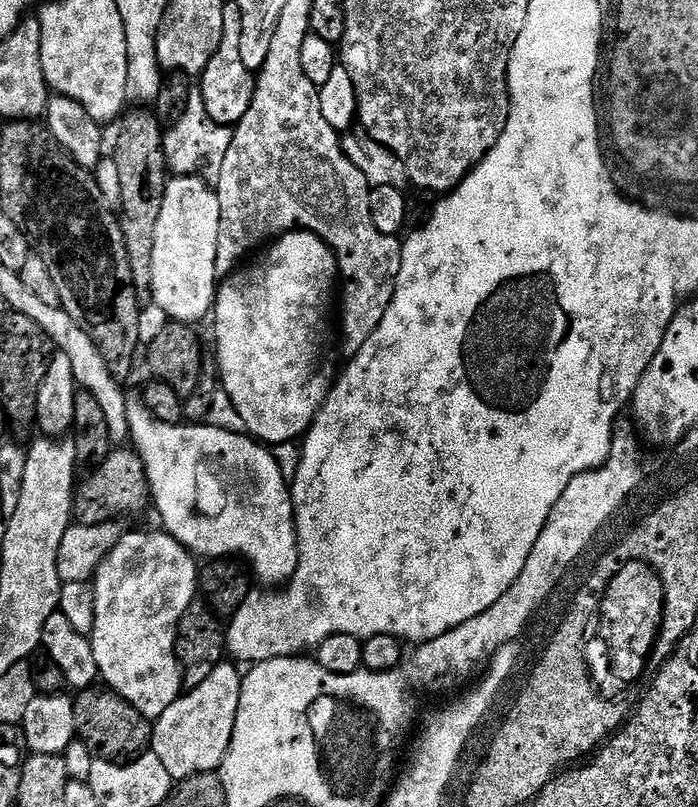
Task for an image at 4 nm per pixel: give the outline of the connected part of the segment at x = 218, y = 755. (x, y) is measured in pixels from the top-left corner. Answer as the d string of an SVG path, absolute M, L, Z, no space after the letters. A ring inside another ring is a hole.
M221 662L210 676L196 688L185 691L152 724L150 751L162 758L162 766L179 782L203 772L216 772L224 761L234 722L238 718L238 702L242 694L241 669L232 662Z

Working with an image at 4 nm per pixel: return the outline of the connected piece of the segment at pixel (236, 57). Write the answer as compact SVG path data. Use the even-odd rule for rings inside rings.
M234 2L224 5L224 33L222 42L210 58L206 70L198 77L198 91L202 94L202 102L206 106L206 114L214 118L214 122L235 126L250 110L250 102L256 93L257 77L246 66L242 66L242 54L240 48L242 38L240 37L240 27L242 26L242 14Z

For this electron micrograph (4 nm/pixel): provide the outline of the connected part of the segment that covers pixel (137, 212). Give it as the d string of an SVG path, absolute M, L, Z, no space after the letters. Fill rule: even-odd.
M155 111L130 112L123 117L119 125L121 128L116 136L114 151L122 190L118 219L126 242L126 254L133 281L137 289L144 290L152 282L150 266L154 258L154 226L158 226L158 213L162 210L162 198L166 194L170 173L164 157L165 129Z

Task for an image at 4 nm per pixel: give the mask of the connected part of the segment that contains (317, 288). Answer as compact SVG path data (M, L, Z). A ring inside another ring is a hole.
M285 232L283 236L271 241L267 245L264 257L261 258L257 264L249 263L247 266L241 267L239 270L232 273L230 276L225 276L219 281L218 287L216 289L216 307L214 309L214 321L216 320L216 356L220 359L220 376L224 379L222 382L223 390L228 393L230 400L233 402L234 406L238 410L238 414L242 416L242 422L245 423L247 435L255 438L257 441L263 442L265 445L273 446L272 444L284 444L287 440L296 440L299 441L303 437L304 433L308 431L309 426L312 424L312 419L320 412L320 407L324 405L324 400L328 397L328 392L331 391L332 385L334 383L334 376L331 376L330 373L324 372L321 376L316 376L320 372L320 363L324 360L324 339L328 336L328 307L332 304L332 291L337 291L338 288L338 265L336 263L336 253L328 247L328 244L320 236L314 235L312 232Z

